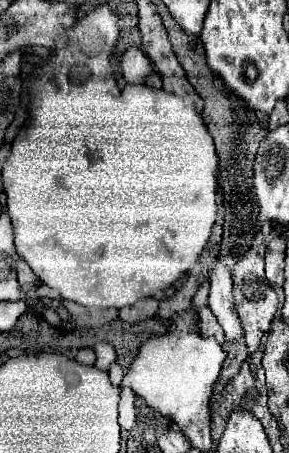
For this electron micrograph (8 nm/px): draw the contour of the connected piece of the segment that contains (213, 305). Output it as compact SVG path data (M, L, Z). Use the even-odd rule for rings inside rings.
M216 259L210 271L208 307L212 309L218 323L222 325L228 341L236 341L242 337L242 327L240 327L240 319L234 307L234 297L232 297L230 269L222 263L222 259Z

